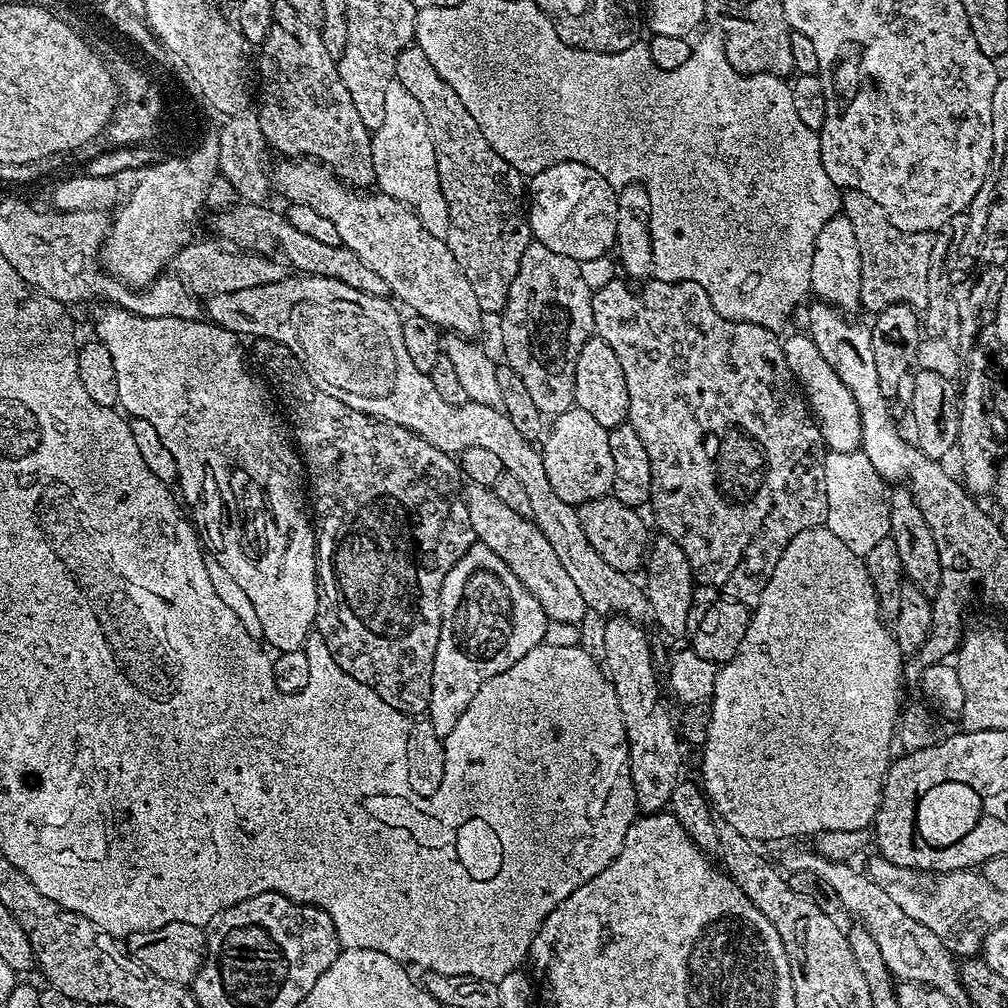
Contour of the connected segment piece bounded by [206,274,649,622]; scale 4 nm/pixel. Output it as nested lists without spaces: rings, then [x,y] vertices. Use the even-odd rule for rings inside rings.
[[[292,274],[280,281],[266,285],[250,286],[249,289],[235,290],[234,293],[214,294],[207,297],[206,316],[225,332],[235,332],[241,337],[273,340],[286,346],[302,362],[310,382],[318,386],[318,390],[326,390],[330,398],[338,398],[346,406],[367,416],[374,416],[387,422],[397,424],[406,430],[418,433],[430,446],[438,446],[438,450],[449,454],[459,454],[462,450],[470,450],[470,446],[482,446],[493,454],[498,454],[505,472],[514,474],[518,482],[526,490],[530,498],[530,519],[536,523],[538,530],[546,534],[546,542],[550,542],[554,554],[558,554],[566,574],[573,579],[574,586],[581,594],[585,607],[602,615],[616,613],[641,621],[649,615],[648,596],[643,587],[627,573],[614,570],[600,554],[590,546],[586,533],[582,531],[580,513],[575,507],[562,498],[550,486],[550,478],[546,475],[544,453],[533,441],[518,434],[514,422],[495,403],[492,404],[451,404],[434,390],[431,375],[414,366],[402,342],[401,313],[396,313],[397,305],[383,296],[371,296],[354,286],[346,286],[346,282],[338,282],[325,276]]]

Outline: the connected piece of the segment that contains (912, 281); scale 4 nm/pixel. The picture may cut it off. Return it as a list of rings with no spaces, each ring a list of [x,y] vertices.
[[[853,188],[843,193],[842,215],[850,218],[850,226],[854,226],[858,258],[862,258],[860,308],[869,314],[881,312],[886,310],[886,306],[895,304],[909,304],[911,308],[923,310],[928,304],[926,278],[930,275],[933,233],[898,230],[898,226],[886,218],[886,210],[882,210],[874,198]]]

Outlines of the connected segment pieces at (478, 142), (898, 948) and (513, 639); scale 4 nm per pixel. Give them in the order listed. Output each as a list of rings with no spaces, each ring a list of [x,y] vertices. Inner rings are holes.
[[[415,42],[404,48],[402,54],[398,54],[396,80],[402,82],[402,86],[406,86],[406,90],[410,90],[413,98],[422,105],[422,114],[426,114],[426,126],[430,126],[434,158],[438,162],[438,182],[442,186],[442,194],[450,210],[450,230],[447,239],[450,254],[454,254],[458,266],[462,266],[474,295],[478,297],[481,313],[499,314],[504,311],[508,301],[510,282],[514,282],[514,274],[518,274],[518,262],[522,262],[526,246],[533,243],[526,211],[525,177],[485,142],[478,122],[474,122],[474,118],[470,118],[470,110],[462,106],[462,98],[458,98],[458,94],[454,94],[454,90],[442,78],[442,74],[438,74],[438,70],[430,66],[430,58],[422,54]]]
[[[796,846],[785,847],[788,849],[781,854],[780,860],[778,859],[779,867],[788,874],[793,872],[809,872],[810,874],[818,874],[818,878],[824,879],[834,889],[834,894],[838,894],[841,909],[845,913],[848,911],[850,915],[857,916],[860,919],[857,920],[859,927],[865,928],[870,934],[870,938],[874,938],[874,946],[878,946],[878,950],[882,953],[882,962],[886,962],[889,972],[892,973],[897,981],[935,988],[959,1006],[969,1003],[968,996],[960,984],[960,970],[957,957],[953,956],[952,951],[941,942],[938,934],[932,933],[931,930],[926,930],[926,926],[922,926],[922,922],[914,922],[914,918],[910,918],[910,914],[904,913],[879,886],[874,886],[872,879],[863,871],[855,872],[852,869],[853,865],[851,863],[828,860],[826,857],[820,856],[811,847],[792,847]]]
[[[479,542],[472,543],[446,574],[440,595],[440,617],[442,626],[434,654],[426,718],[434,726],[434,734],[443,738],[458,726],[458,718],[474,702],[474,694],[494,674],[510,670],[518,658],[526,658],[530,650],[545,643],[550,621],[538,598],[522,586],[510,566],[490,546]]]

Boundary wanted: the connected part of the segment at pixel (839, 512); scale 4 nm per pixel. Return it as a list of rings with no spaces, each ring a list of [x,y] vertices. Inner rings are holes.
[[[859,450],[855,452],[827,451],[824,457],[824,469],[827,494],[825,525],[836,538],[842,539],[842,542],[845,542],[846,546],[849,546],[856,556],[862,558],[870,552],[875,543],[887,539],[890,534],[889,510],[884,481],[880,476],[877,476],[873,466],[870,465],[870,460]]]

